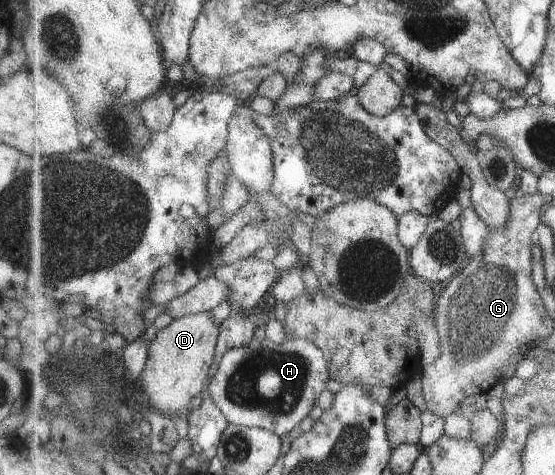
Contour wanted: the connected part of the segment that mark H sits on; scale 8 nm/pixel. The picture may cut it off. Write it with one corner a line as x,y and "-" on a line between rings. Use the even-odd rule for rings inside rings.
267,338
252,339
245,346
227,350
219,362
216,374
209,384
209,396
215,406
226,414
227,420
233,424
261,427
278,435
285,434
299,425
313,406
317,406
323,392
327,391
327,382
332,379
330,364
325,353
314,342
307,339
288,339
276,345

